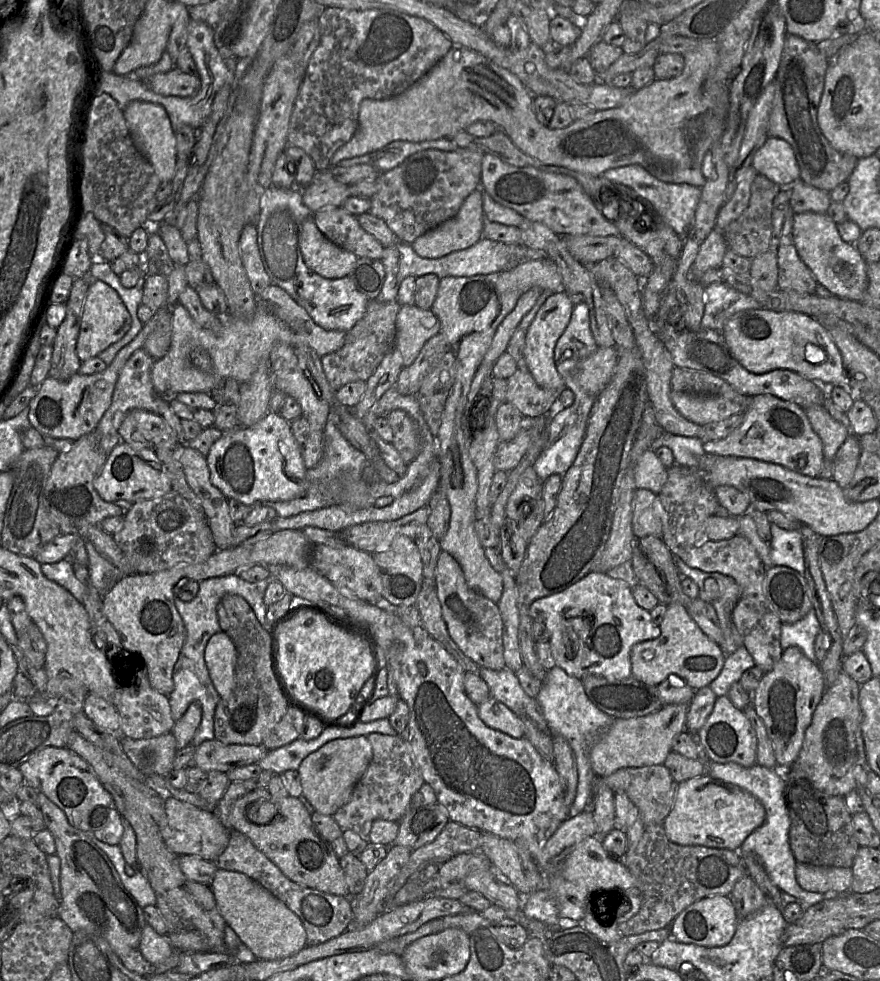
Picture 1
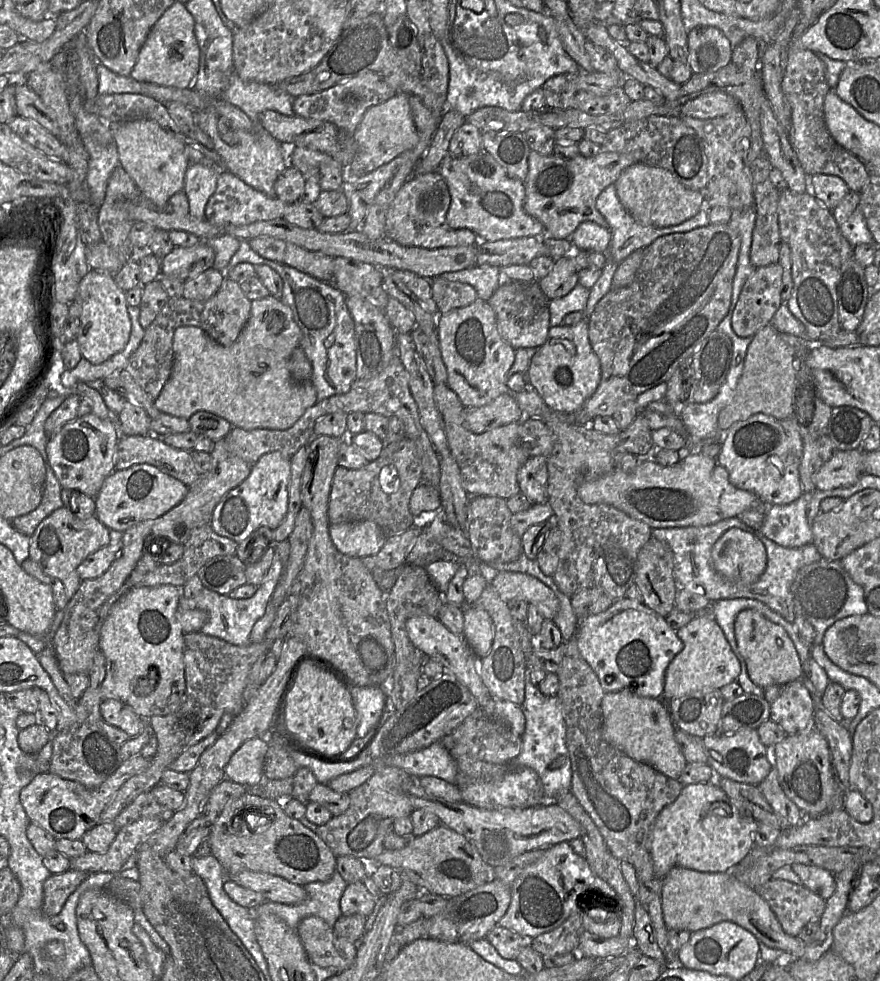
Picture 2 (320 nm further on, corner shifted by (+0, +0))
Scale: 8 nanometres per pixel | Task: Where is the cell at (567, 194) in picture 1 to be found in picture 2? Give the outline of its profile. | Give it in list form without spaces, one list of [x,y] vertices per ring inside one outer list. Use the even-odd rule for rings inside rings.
[[[481,149],[478,153],[469,155],[466,157],[461,157],[461,158],[456,158],[451,155],[447,155],[441,162],[439,168],[438,168],[439,173],[442,175],[442,177],[445,179],[448,189],[450,192],[451,196],[451,204],[449,207],[449,210],[446,215],[446,222],[447,224],[453,228],[453,229],[469,229],[473,231],[479,241],[488,241],[488,242],[493,242],[493,241],[498,241],[498,240],[506,240],[506,239],[512,239],[512,238],[522,238],[522,237],[535,237],[539,236],[541,237],[544,234],[544,226],[540,221],[537,219],[533,218],[532,216],[528,215],[525,210],[524,210],[524,202],[525,202],[525,186],[523,182],[519,179],[512,178],[510,177],[506,170],[501,167],[495,159],[485,152],[483,149]]]

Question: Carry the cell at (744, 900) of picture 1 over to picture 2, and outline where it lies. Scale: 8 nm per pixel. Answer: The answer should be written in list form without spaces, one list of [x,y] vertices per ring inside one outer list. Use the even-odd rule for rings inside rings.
[[[770,879],[758,889],[753,889],[768,903],[775,913],[783,930],[790,936],[798,936],[802,928],[810,921],[820,920],[826,900],[805,887],[788,880]]]

